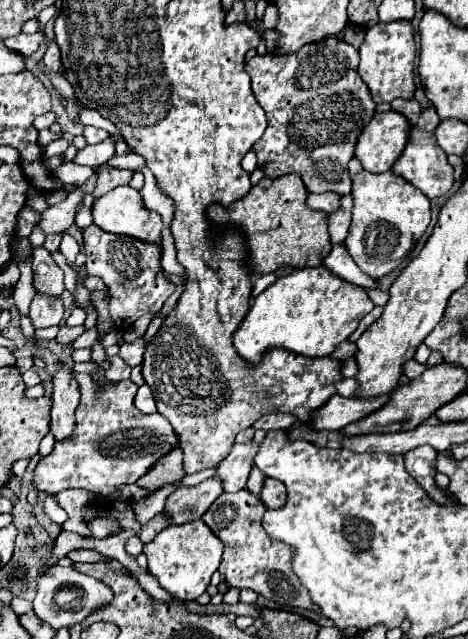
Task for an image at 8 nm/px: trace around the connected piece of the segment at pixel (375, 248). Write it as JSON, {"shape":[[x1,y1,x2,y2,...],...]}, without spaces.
{"shape":[[392,171,356,173,352,177,352,199,352,225,344,245,360,271,372,279,380,279,394,271,414,243,424,235,430,223,430,199]]}

